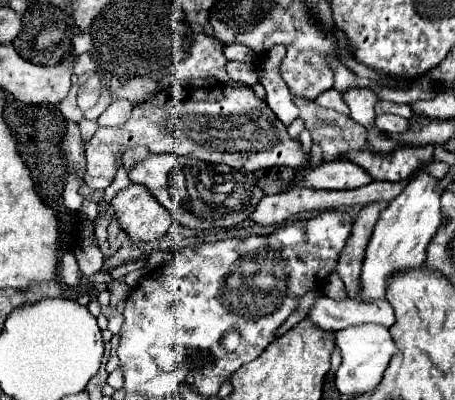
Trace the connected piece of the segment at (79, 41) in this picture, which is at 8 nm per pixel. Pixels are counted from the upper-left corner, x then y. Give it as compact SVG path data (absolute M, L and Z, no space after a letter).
M81 33L73 37L72 41L73 54L79 56L83 53L89 53L93 49L93 41L90 34Z

